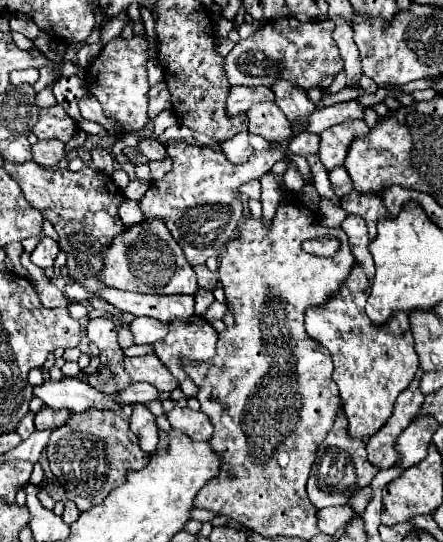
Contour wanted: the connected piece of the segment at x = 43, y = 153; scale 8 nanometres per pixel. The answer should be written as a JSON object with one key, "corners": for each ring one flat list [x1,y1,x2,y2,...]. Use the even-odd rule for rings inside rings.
{"corners":[[51,139,47,143,37,143,33,145,33,161,41,167,53,167,65,157,65,145,59,143,57,139]]}

